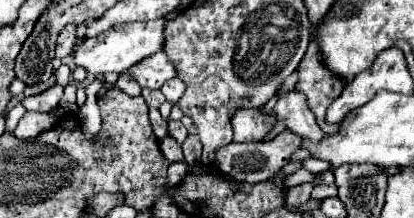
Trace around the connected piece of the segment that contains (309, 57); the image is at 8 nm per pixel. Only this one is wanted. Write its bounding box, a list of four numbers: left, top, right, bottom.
[297,38,345,134]

